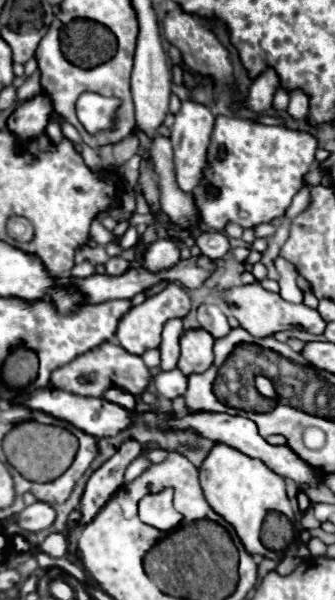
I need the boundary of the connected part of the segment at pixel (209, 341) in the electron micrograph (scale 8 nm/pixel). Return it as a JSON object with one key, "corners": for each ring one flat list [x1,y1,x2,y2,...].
{"corners":[[203,328,187,330,181,336,181,358,177,368,185,374,201,374,213,364,213,342,215,338]]}

